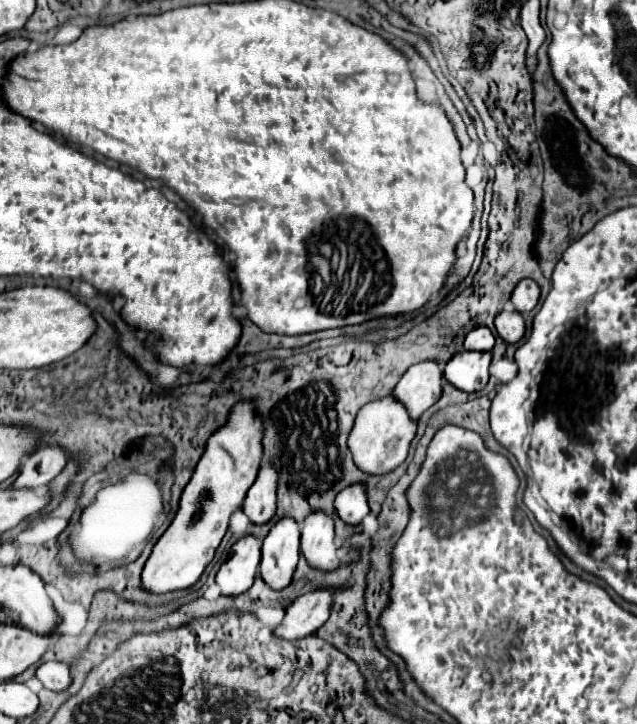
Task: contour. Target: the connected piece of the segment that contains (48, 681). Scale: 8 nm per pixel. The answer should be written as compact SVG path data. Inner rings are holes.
M47 661L41 663L37 669L37 679L43 683L43 687L51 689L51 691L63 691L69 687L71 683L71 675L69 675L69 665L61 663L61 661Z

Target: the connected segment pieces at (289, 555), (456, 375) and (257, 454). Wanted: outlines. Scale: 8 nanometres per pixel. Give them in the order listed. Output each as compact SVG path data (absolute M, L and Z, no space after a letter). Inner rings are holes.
M283 517L263 539L261 577L275 591L287 587L295 573L299 561L299 527L295 519Z
M461 351L445 365L445 379L461 391L481 391L489 381L491 351Z
M237 403L231 407L227 423L215 431L215 435L211 435L191 481L183 489L175 519L153 547L153 553L141 573L143 587L149 593L185 589L201 577L227 531L231 513L243 505L247 489L257 477L261 465L263 431L265 425L257 413L257 403Z

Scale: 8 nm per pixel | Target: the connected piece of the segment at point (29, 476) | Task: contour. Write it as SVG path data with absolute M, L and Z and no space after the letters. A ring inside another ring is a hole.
M47 445L35 451L23 465L13 487L43 487L55 479L69 461L69 453L61 445Z

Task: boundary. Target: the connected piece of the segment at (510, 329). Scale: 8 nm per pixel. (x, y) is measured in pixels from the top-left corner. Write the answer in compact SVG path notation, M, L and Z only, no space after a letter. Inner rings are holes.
M501 311L495 317L495 329L505 343L517 343L525 333L523 315L519 311Z

